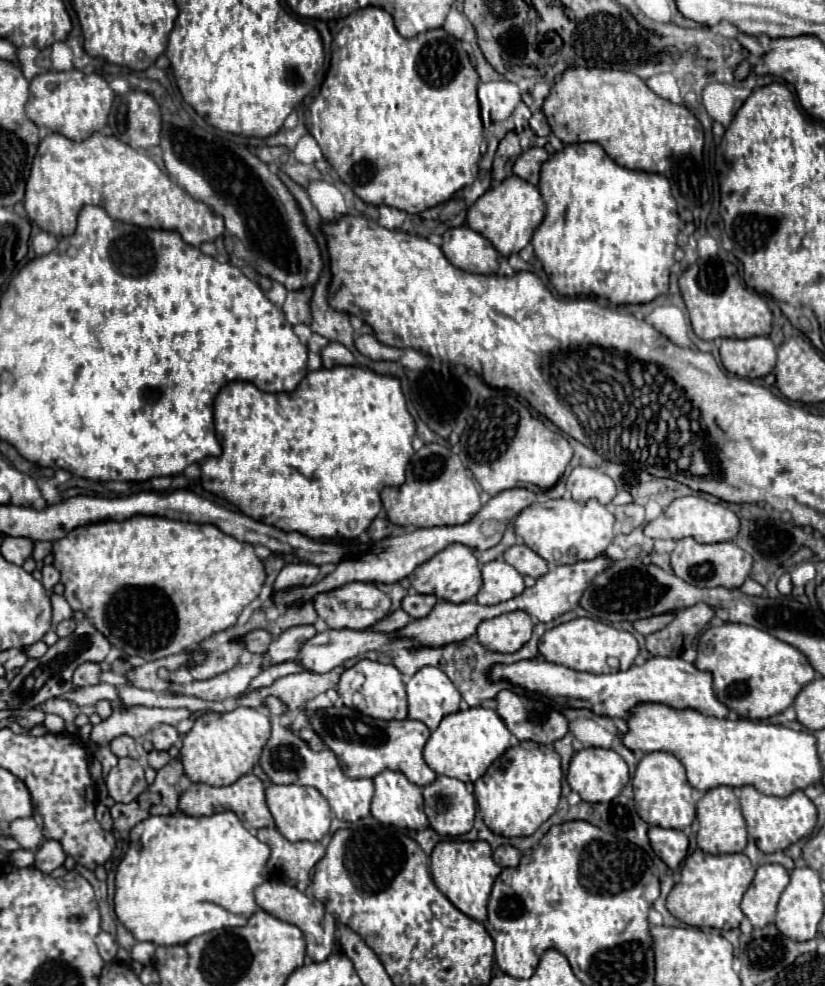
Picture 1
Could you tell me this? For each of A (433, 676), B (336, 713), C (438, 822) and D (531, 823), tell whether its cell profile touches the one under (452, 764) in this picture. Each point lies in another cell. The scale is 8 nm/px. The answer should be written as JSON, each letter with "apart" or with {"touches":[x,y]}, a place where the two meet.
{"A":{"touches":[445,716]},"B":{"touches":[423,757]},"C":{"touches":[453,778]},"D":{"touches":[492,762]}}

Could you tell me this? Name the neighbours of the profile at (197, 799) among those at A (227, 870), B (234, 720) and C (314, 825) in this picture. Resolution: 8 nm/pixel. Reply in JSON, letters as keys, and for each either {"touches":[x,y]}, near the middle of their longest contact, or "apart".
{"A":{"touches":[218,812]},"B":{"touches":[221,785]},"C":{"touches":[267,806]}}

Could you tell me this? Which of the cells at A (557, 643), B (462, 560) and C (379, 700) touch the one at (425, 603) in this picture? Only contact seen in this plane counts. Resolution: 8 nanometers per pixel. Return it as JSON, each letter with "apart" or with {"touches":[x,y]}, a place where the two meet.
{"A":"apart","B":{"touches":[426,593]},"C":"apart"}

